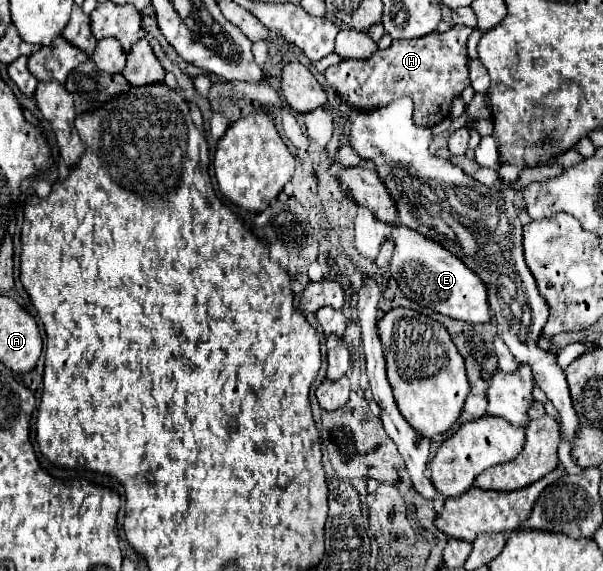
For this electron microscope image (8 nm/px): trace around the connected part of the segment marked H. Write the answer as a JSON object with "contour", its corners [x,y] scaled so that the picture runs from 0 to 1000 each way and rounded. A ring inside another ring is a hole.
{"contour":[[[751,44],[741,58],[711,58],[711,65],[652,72],[642,86],[625,86],[609,103],[569,103],[539,124],[542,145],[592,191],[622,191],[662,170],[682,170],[688,180],[685,212],[701,222],[721,222],[745,205],[748,180],[778,152],[774,68],[781,47]]]}

